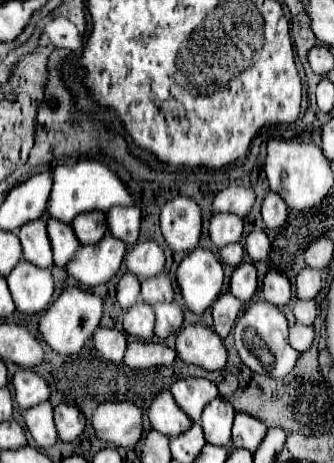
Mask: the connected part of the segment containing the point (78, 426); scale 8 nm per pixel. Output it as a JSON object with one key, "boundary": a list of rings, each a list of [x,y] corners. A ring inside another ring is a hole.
{"boundary":[[[59,403],[55,407],[55,425],[61,441],[73,441],[83,433],[87,421],[85,415],[75,405]]]}

